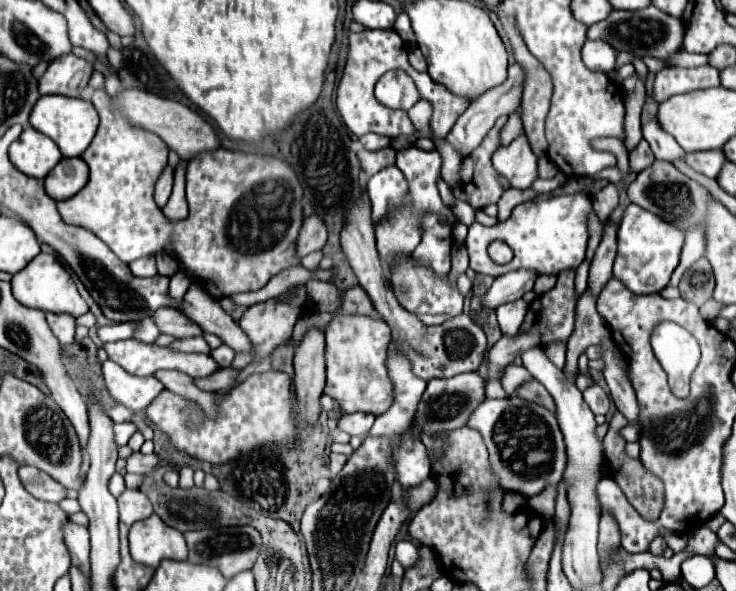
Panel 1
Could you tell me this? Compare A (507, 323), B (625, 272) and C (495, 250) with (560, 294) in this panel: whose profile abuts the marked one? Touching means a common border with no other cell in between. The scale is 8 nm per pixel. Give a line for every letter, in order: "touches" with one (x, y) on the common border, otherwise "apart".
A: touches (521, 323)
B: apart
C: apart

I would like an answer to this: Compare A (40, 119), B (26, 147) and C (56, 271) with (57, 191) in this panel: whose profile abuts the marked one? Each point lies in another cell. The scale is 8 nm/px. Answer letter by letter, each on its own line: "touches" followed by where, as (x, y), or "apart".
A: touches (71, 157)
B: touches (52, 168)
C: apart

